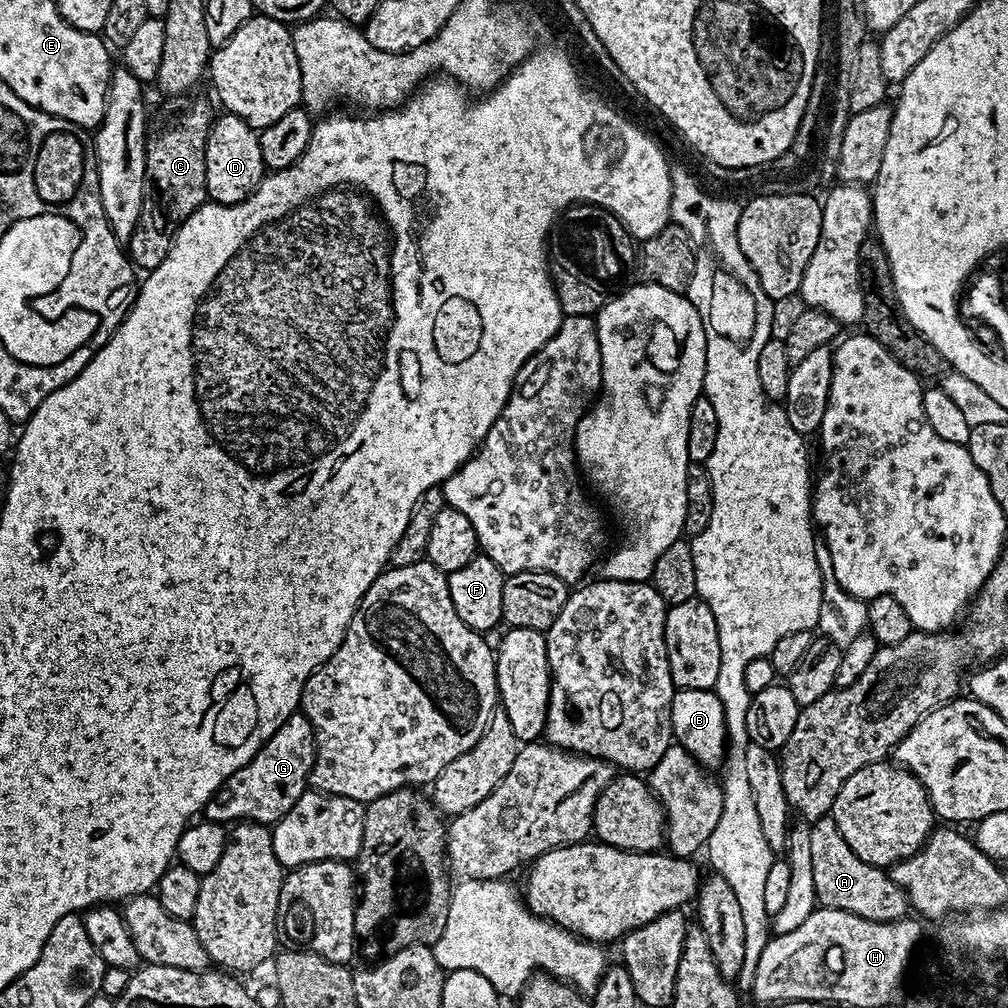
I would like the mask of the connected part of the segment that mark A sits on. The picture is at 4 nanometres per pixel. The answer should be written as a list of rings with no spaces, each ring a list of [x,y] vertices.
[[[826,815],[810,827],[810,855],[814,862],[816,899],[823,907],[846,910],[874,922],[902,920],[909,915],[908,895],[883,868],[862,862],[842,838],[838,826]]]

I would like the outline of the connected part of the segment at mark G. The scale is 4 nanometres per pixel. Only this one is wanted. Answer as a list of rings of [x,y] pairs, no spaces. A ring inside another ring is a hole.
[[[294,714],[222,786],[222,794],[208,801],[203,819],[251,822],[271,826],[280,821],[309,787],[308,775],[316,761],[316,735],[303,714]],[[224,792],[224,796],[223,796]]]

